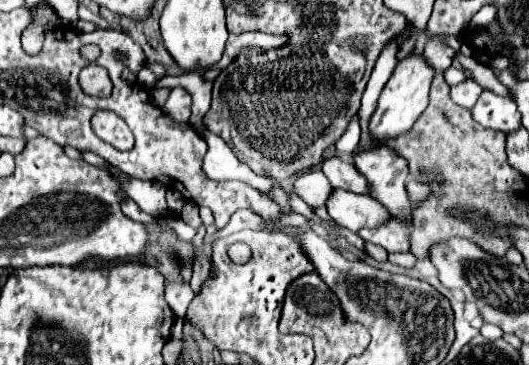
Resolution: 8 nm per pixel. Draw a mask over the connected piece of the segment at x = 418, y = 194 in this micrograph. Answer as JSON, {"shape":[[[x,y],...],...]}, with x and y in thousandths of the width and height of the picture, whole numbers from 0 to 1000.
{"shape":[[[784,493],[769,499],[769,526],[773,526],[777,553],[800,553],[819,532],[819,521],[807,504],[796,504],[796,499],[784,499]]]}

